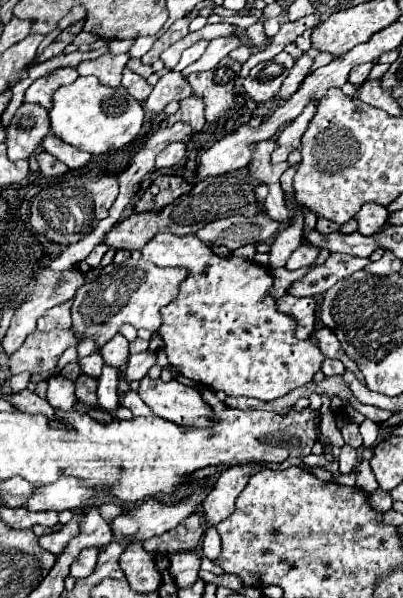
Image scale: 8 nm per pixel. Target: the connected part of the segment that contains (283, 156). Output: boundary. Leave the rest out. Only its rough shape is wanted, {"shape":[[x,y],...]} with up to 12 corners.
{"shape":[[315,105],[287,123],[277,135],[271,163],[287,161],[299,149],[301,135],[315,115]]}

